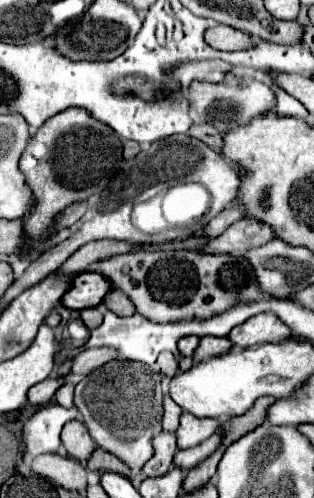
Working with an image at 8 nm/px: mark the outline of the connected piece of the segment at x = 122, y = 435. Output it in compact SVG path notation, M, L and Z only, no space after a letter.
M113 359L95 371L91 371L75 387L75 407L83 415L93 441L117 455L131 469L141 469L143 463L153 455L151 437L153 427L159 425L163 413L163 391L161 377L149 365L127 359Z

